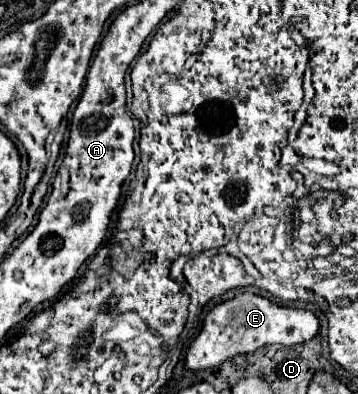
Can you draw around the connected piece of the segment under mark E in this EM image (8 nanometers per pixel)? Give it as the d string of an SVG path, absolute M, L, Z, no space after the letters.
M240 293L234 299L216 305L204 319L204 329L192 341L186 355L186 369L196 373L212 369L230 357L248 355L264 345L300 345L308 343L318 335L318 319L312 311L296 307L280 307L266 297L254 293Z

